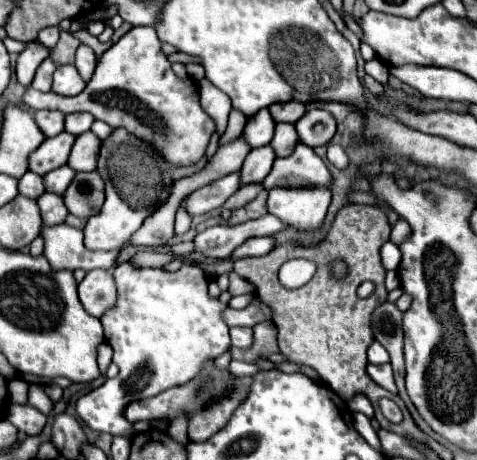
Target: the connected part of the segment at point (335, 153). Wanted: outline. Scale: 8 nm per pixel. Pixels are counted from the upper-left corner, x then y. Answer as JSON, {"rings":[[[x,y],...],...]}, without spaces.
{"rings":[[[330,144],[330,146],[328,146],[328,160],[330,160],[330,164],[334,164],[336,168],[346,168],[346,166],[348,166],[348,156],[346,156],[346,152],[344,152],[340,146],[336,146],[336,144]]]}

